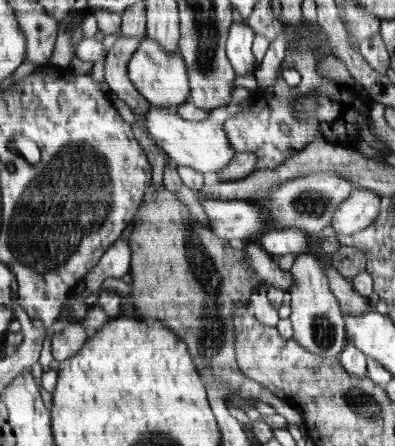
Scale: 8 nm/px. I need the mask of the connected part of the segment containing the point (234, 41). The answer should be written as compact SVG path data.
M247 22L236 23L228 28L227 56L239 76L255 76L259 68L258 61L252 53L255 30Z

